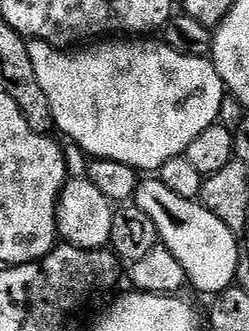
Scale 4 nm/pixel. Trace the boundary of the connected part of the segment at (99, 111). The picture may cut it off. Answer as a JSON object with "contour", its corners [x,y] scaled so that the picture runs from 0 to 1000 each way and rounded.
{"contour":[[[482,112],[462,124],[386,124],[317,148],[245,148],[161,118],[112,130],[153,257],[169,257],[185,305],[201,305],[221,393],[293,420],[353,474],[490,486],[562,523],[622,520],[667,486],[739,468],[763,426],[888,356],[884,320],[908,302],[900,251],[835,178],[735,166],[683,148],[671,130],[622,130],[610,118],[622,115]]]}

